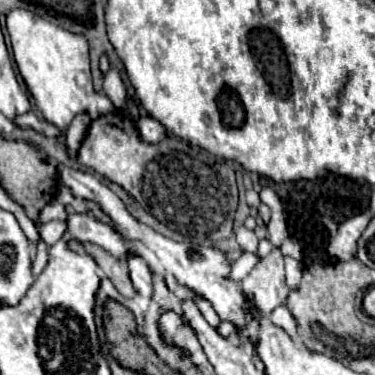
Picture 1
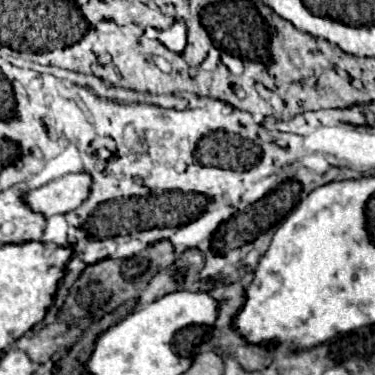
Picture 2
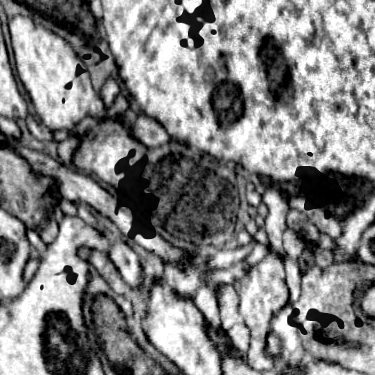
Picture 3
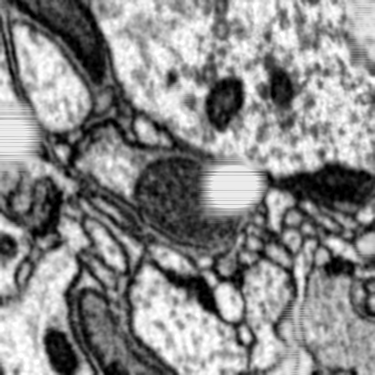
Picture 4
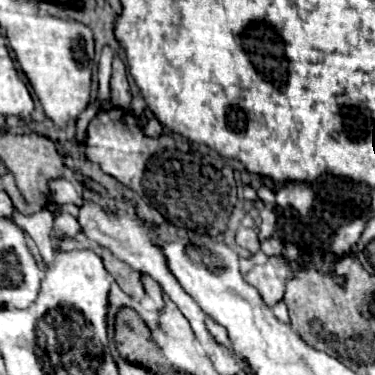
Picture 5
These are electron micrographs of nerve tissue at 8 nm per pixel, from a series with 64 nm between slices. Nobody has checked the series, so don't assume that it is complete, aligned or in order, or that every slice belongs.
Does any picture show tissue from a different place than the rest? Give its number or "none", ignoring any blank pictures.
2

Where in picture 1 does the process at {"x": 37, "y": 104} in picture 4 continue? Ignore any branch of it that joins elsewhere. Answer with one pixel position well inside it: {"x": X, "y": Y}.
{"x": 56, "y": 65}

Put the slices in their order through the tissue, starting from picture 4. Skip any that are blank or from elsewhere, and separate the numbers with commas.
4, 3, 1, 5

